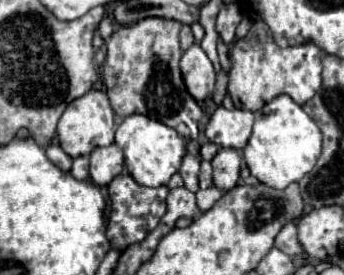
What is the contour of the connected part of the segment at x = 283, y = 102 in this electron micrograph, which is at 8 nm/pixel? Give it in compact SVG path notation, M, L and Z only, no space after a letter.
M277 96L269 104L265 104L261 110L255 112L253 134L245 146L245 162L251 170L251 176L255 176L259 182L263 182L271 188L287 188L287 184L299 182L307 172L311 172L319 154L321 154L321 130L319 130L319 126L289 96Z

